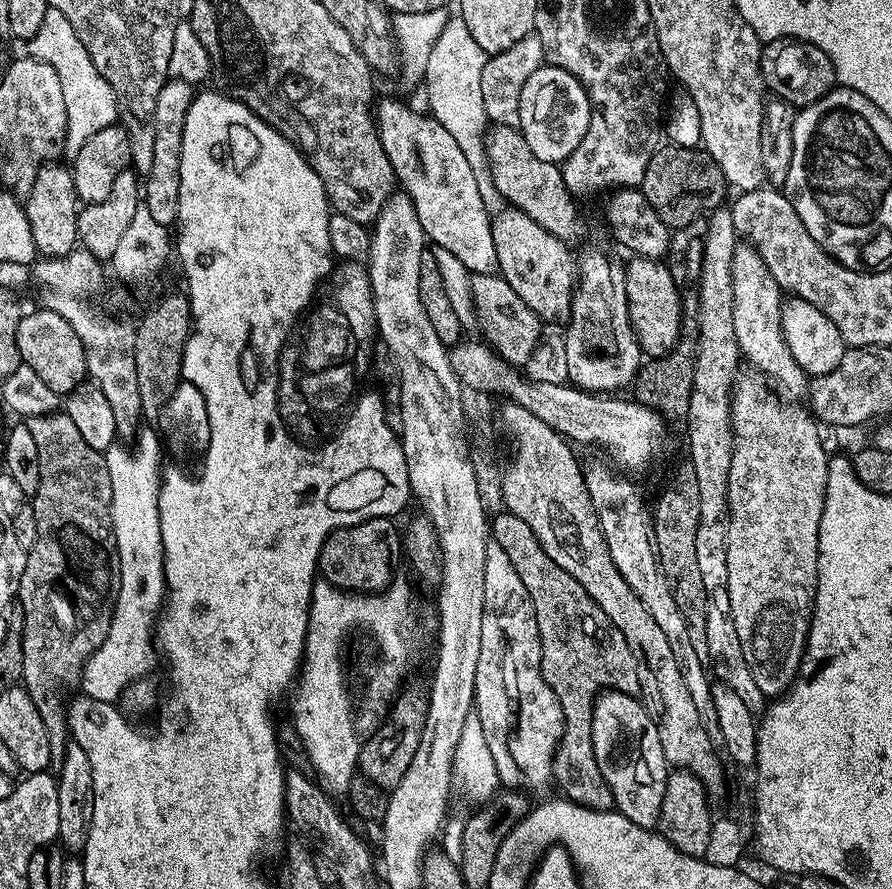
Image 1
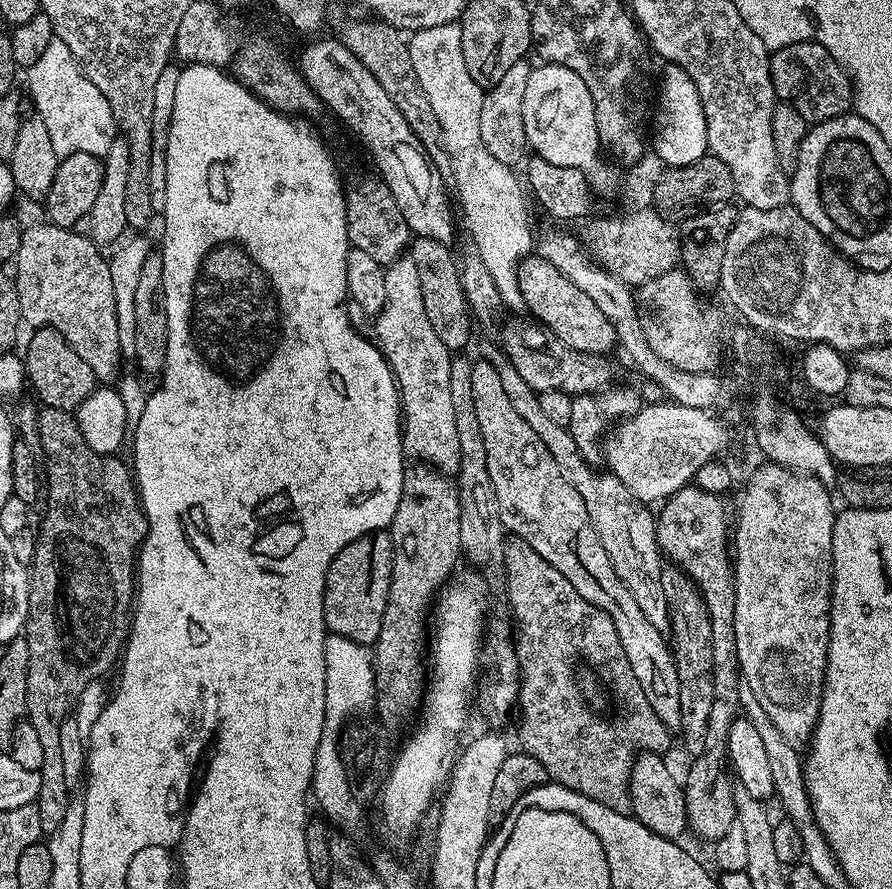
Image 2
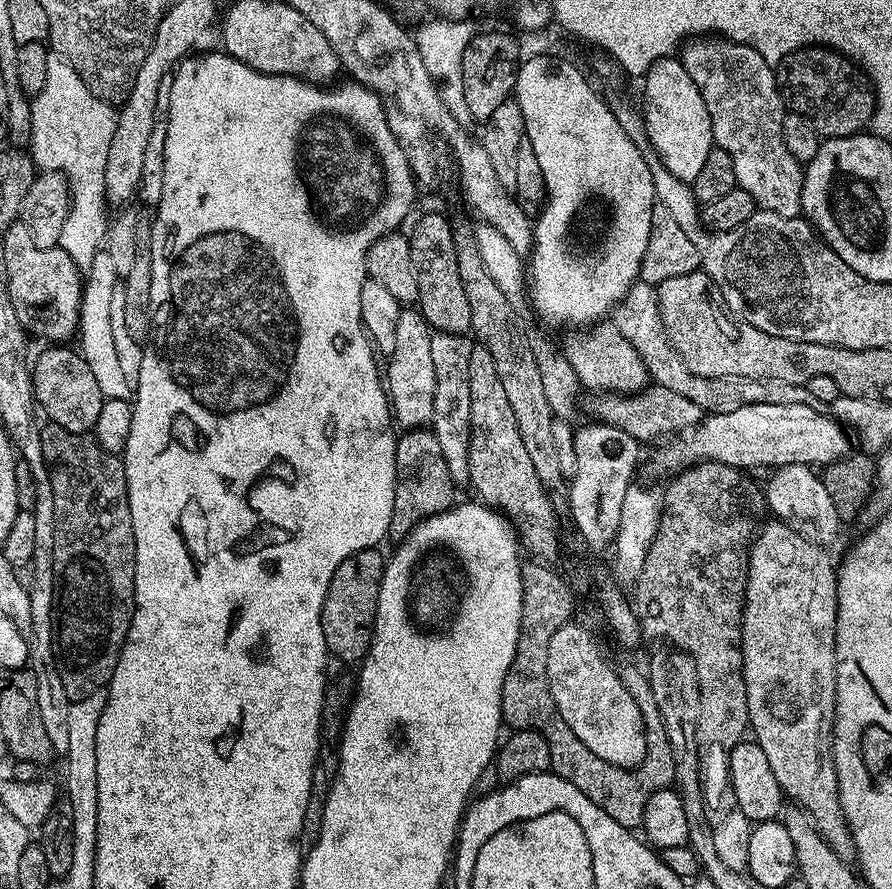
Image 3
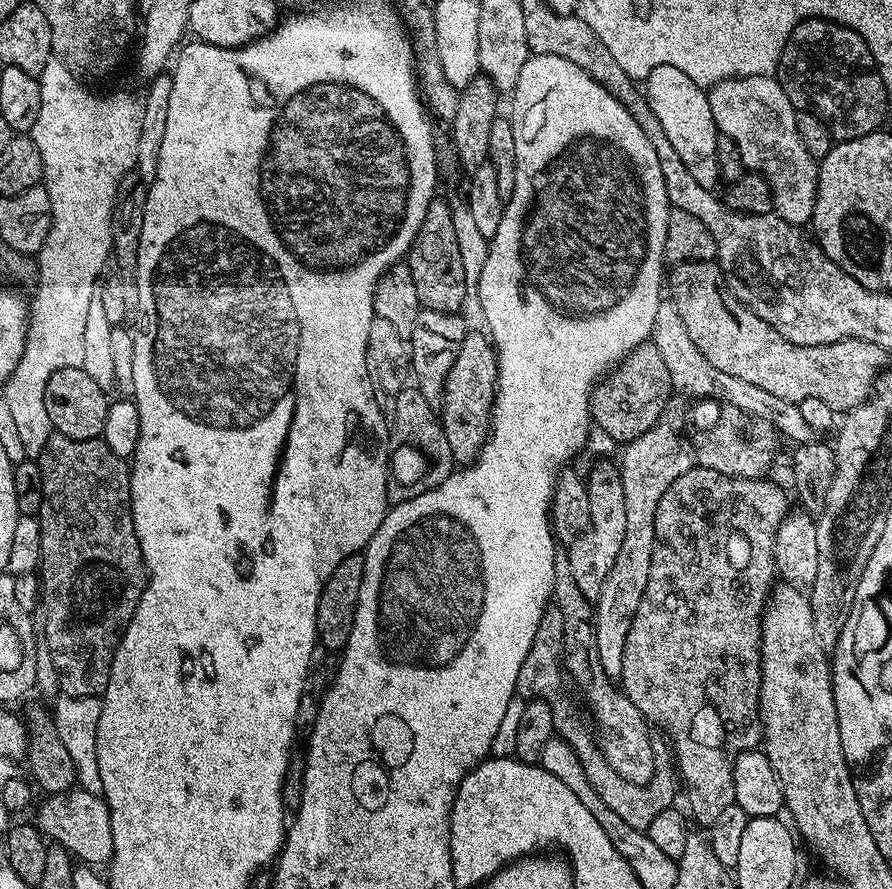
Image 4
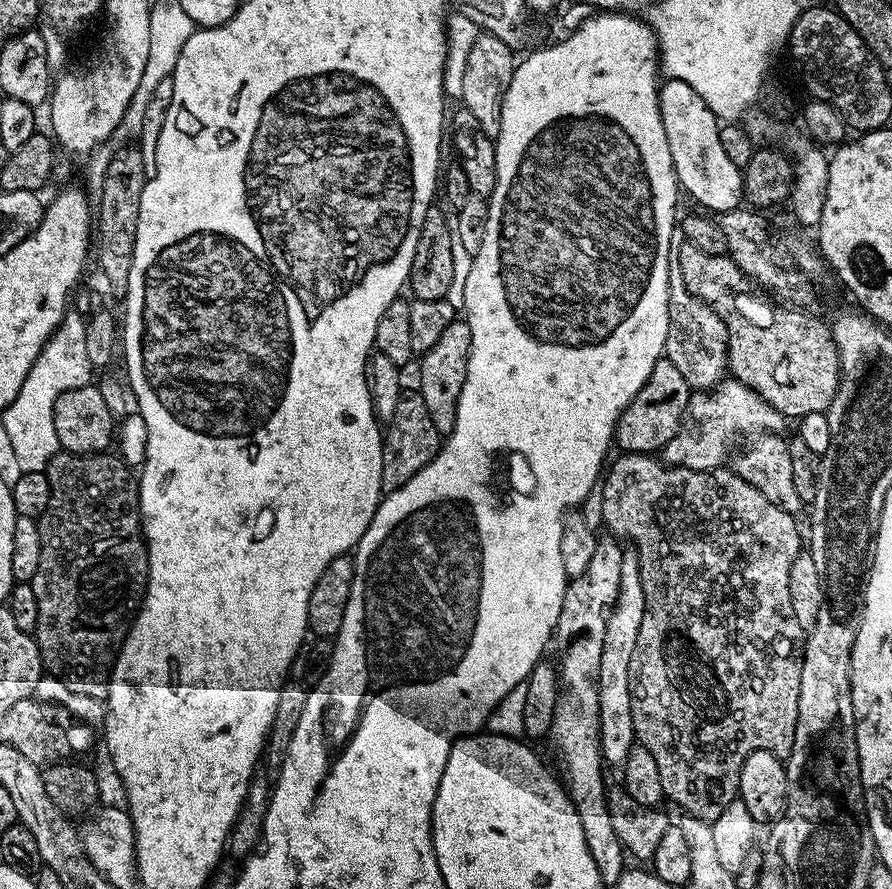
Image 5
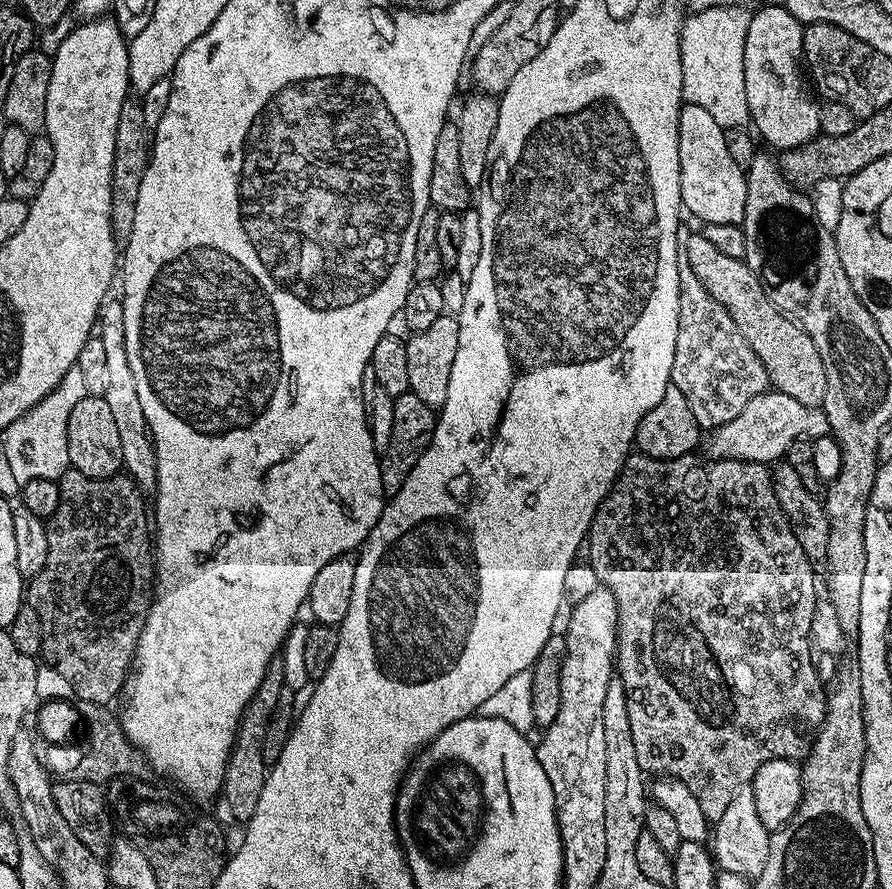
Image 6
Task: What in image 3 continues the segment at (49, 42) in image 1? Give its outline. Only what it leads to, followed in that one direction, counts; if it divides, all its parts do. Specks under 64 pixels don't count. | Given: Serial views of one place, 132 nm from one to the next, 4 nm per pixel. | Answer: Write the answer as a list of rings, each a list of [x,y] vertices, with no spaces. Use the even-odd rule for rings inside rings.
[[[55,54],[49,55],[46,62],[46,86],[42,86],[42,90],[31,101],[32,107],[32,133],[30,139],[30,155],[32,163],[36,165],[37,169],[45,172],[61,172],[68,180],[68,189],[72,195],[72,205],[68,211],[66,222],[62,222],[62,234],[60,235],[59,248],[66,254],[70,254],[70,258],[76,264],[77,268],[86,270],[94,262],[94,254],[102,251],[102,245],[105,243],[108,235],[108,225],[110,223],[110,205],[108,199],[105,198],[106,194],[106,153],[110,151],[110,138],[114,138],[114,126],[116,125],[117,109],[113,107],[109,101],[98,99],[92,91],[86,86],[86,82],[82,82],[82,78],[74,70],[74,66],[70,66],[68,61],[62,56]]]

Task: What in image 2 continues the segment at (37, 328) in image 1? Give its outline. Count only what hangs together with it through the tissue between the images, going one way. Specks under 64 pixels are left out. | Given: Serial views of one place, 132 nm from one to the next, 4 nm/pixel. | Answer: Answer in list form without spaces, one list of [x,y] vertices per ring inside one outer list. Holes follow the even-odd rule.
[[[38,328],[31,333],[28,349],[22,352],[24,371],[30,388],[36,391],[39,402],[46,408],[57,408],[71,413],[82,401],[98,387],[98,377],[94,370],[62,338],[62,334],[53,328]]]

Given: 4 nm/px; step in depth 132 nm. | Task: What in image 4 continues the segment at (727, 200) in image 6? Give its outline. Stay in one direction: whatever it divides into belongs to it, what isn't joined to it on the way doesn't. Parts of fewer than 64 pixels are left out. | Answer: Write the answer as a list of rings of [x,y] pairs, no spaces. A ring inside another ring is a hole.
[[[654,66],[654,70],[650,70],[648,77],[642,81],[642,91],[654,118],[658,118],[658,123],[662,125],[670,146],[674,146],[678,158],[682,158],[682,166],[690,170],[690,178],[694,178],[698,186],[715,189],[721,183],[718,133],[714,114],[710,114],[707,91],[698,87],[687,74],[682,74],[682,70],[674,66]]]

